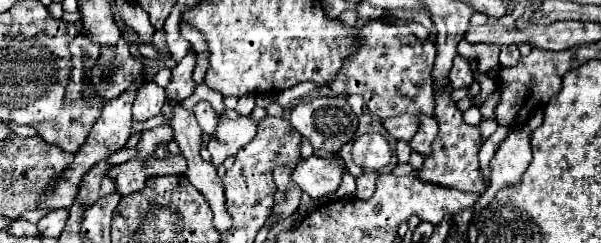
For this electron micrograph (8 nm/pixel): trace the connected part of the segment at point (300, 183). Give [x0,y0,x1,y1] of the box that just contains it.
[292,156,342,200]

